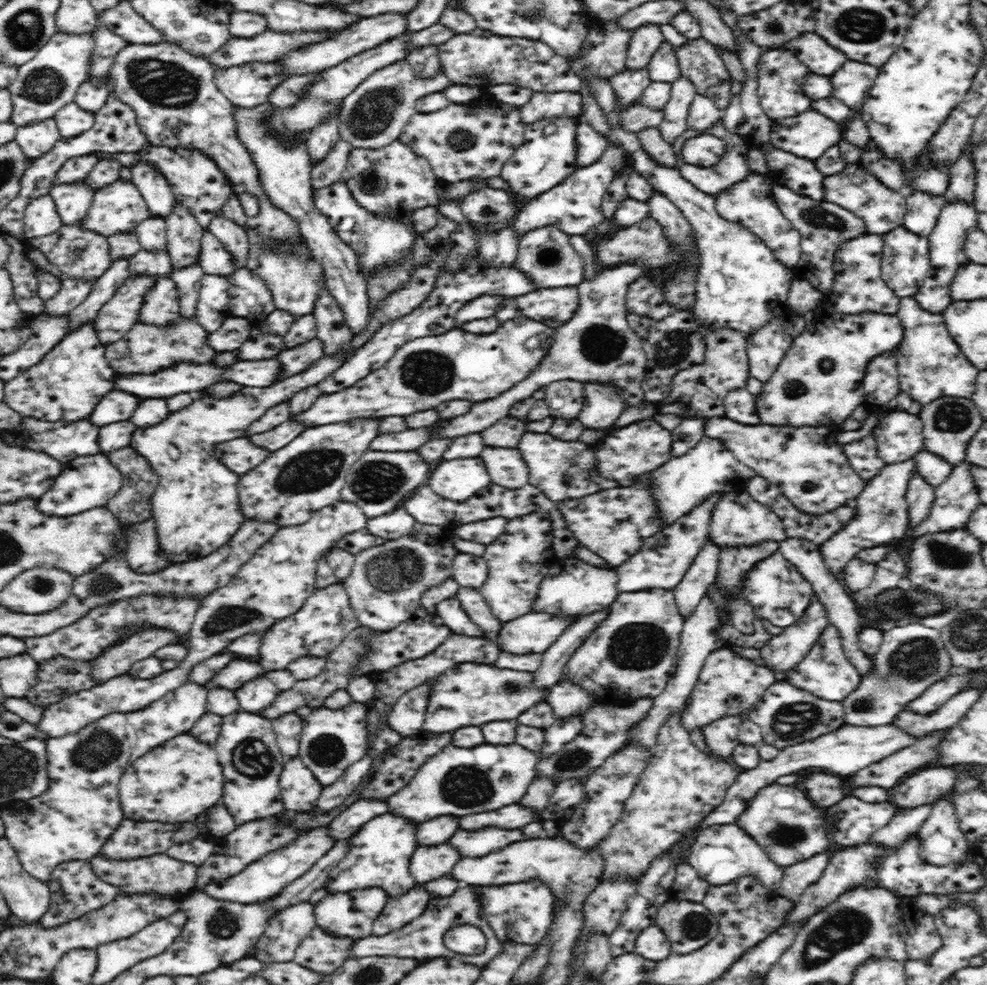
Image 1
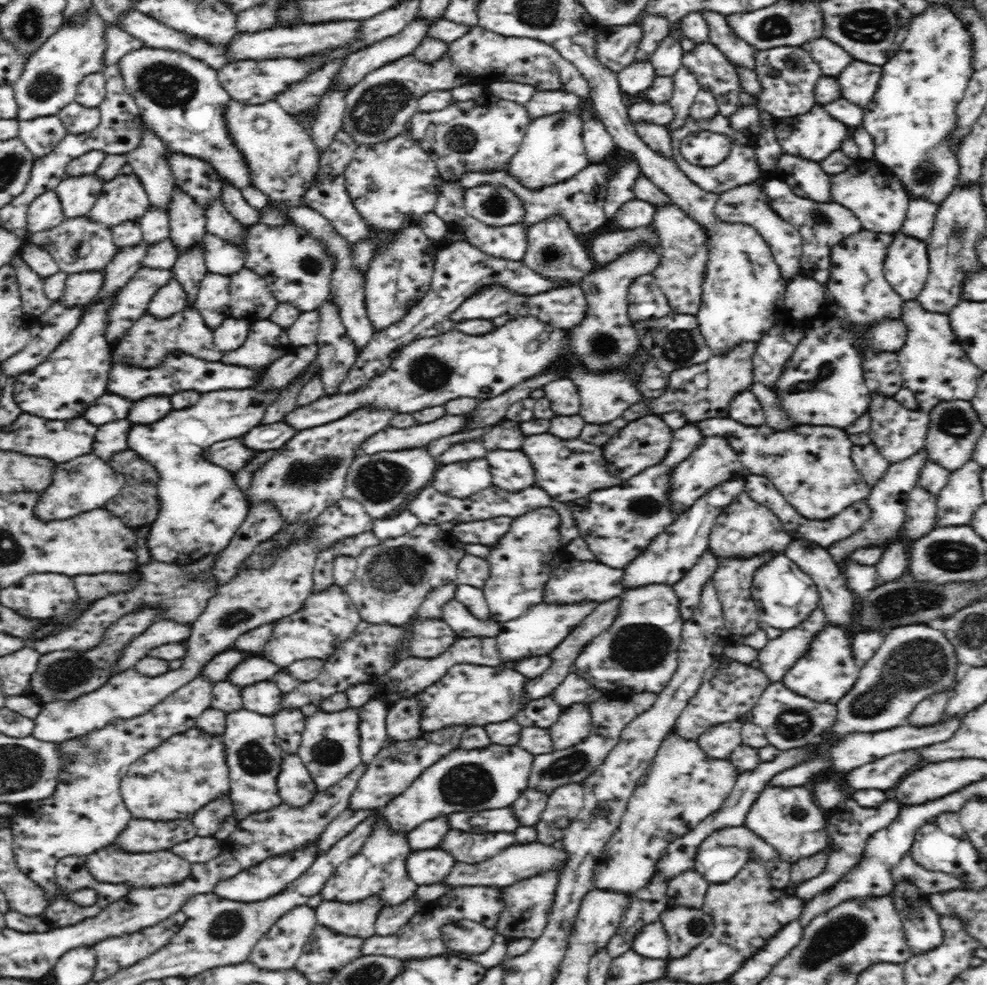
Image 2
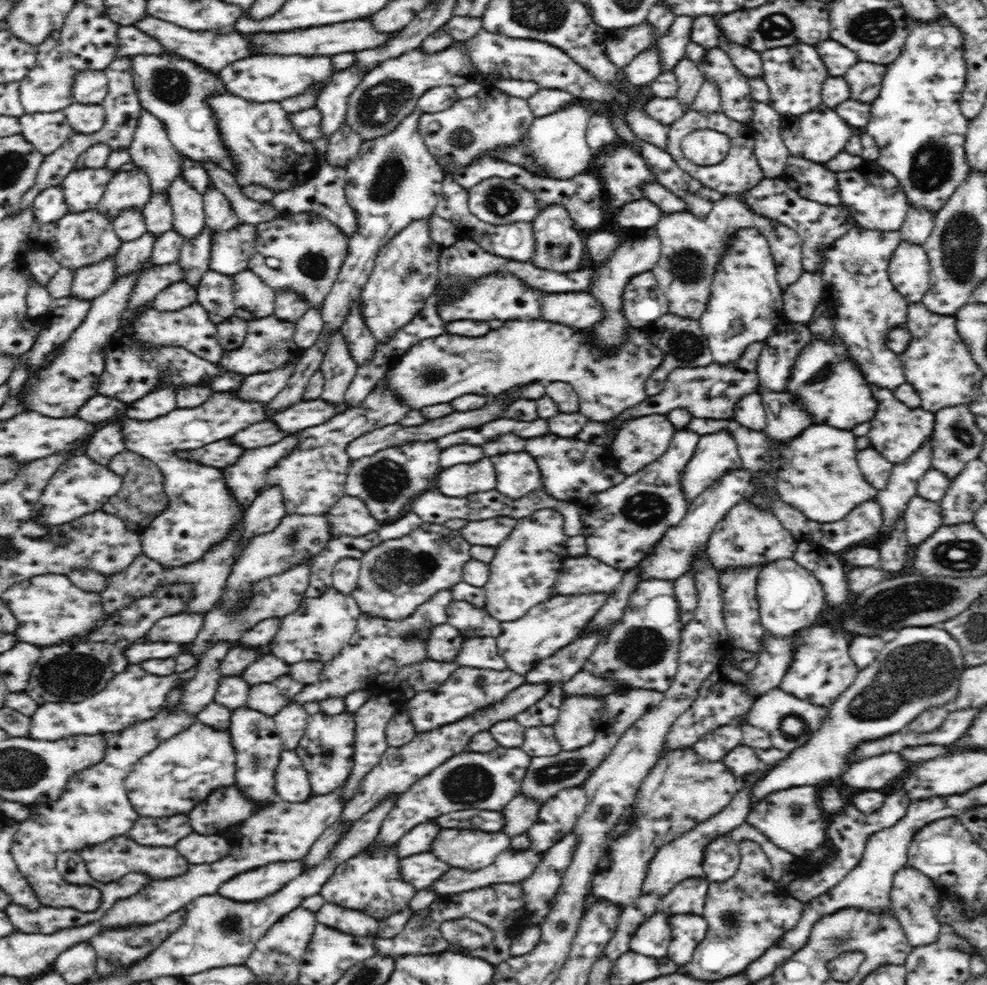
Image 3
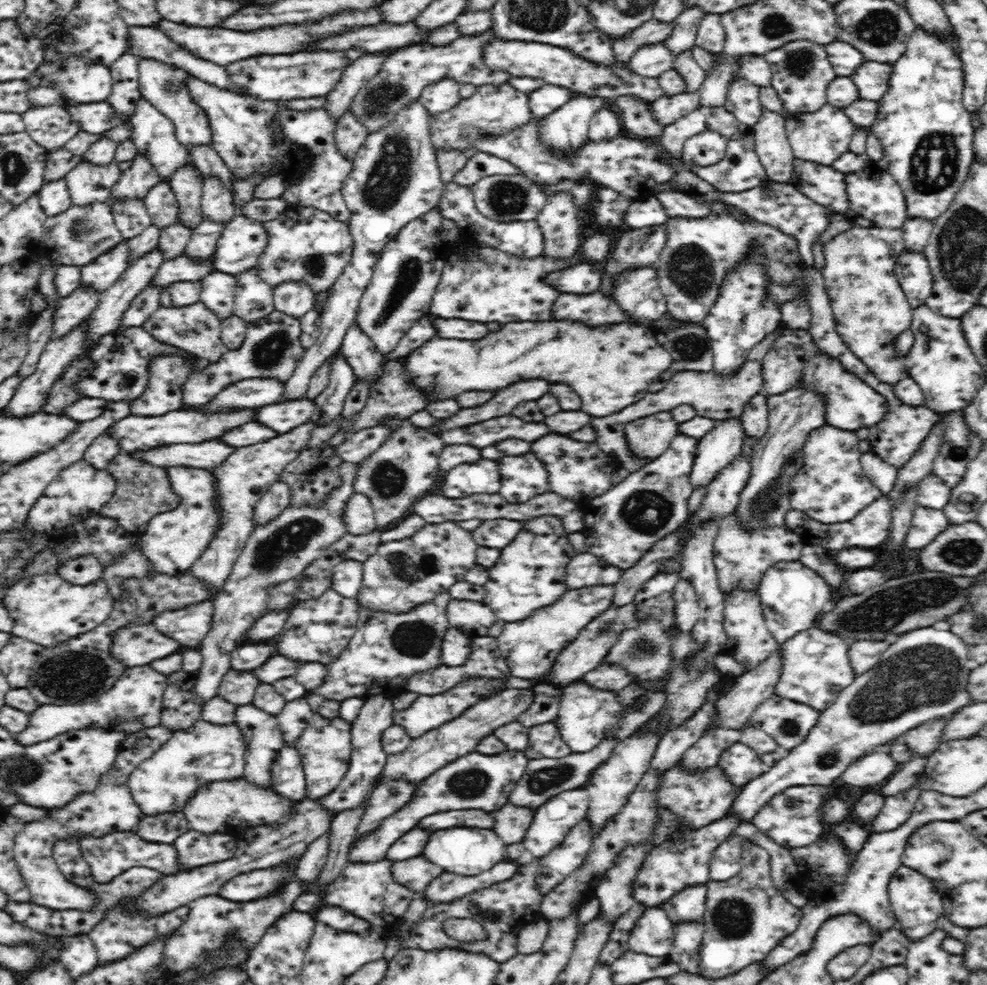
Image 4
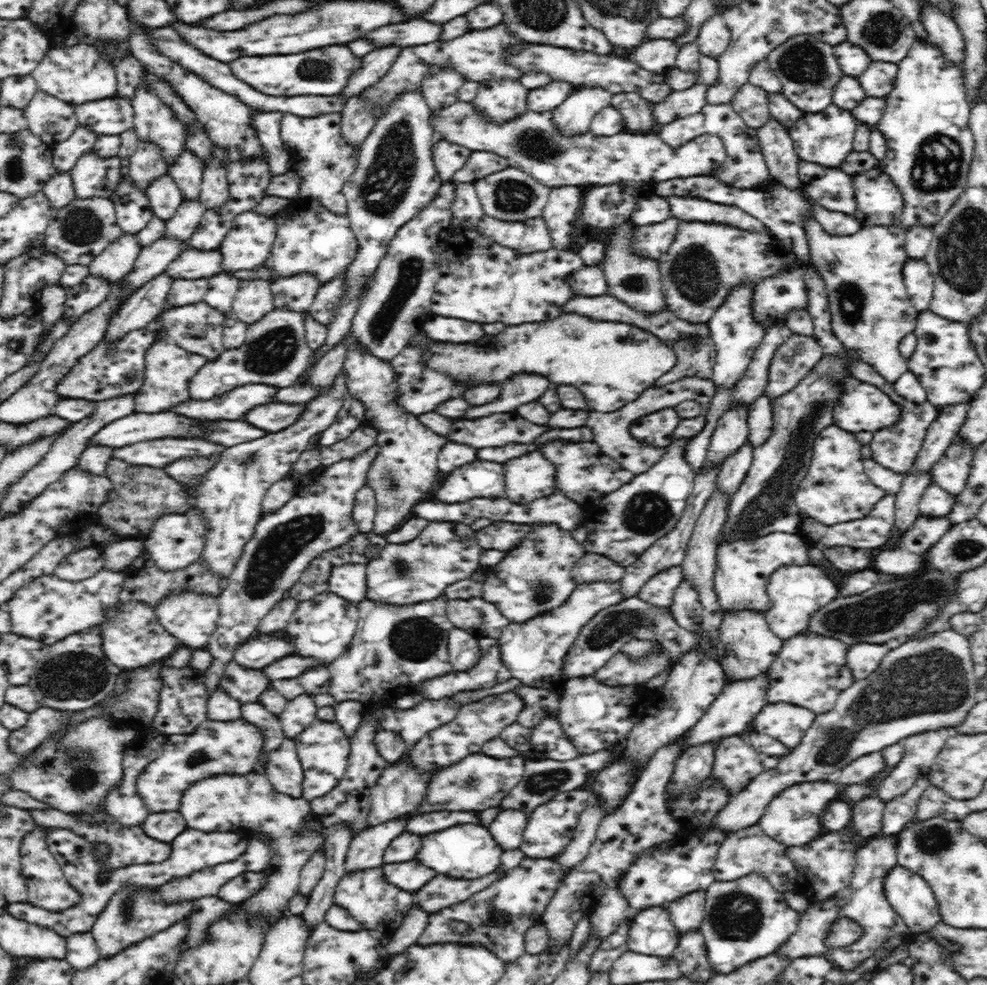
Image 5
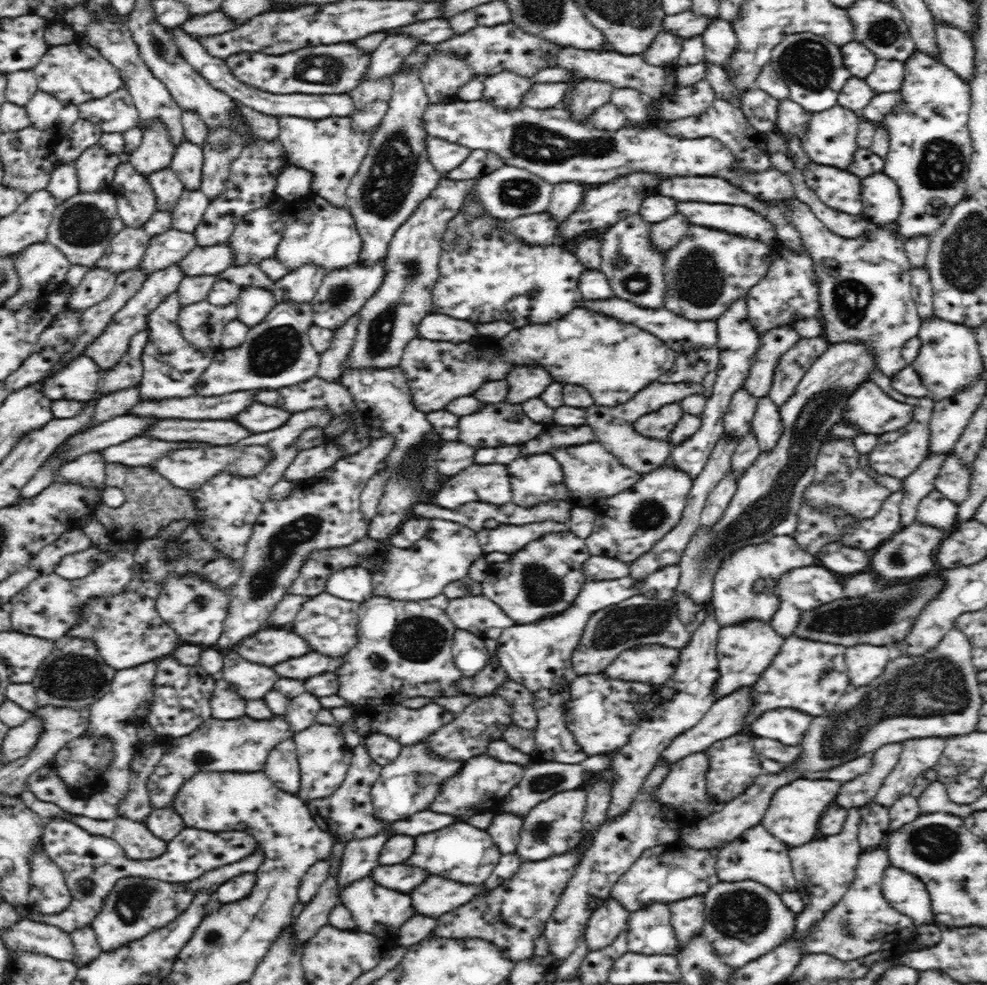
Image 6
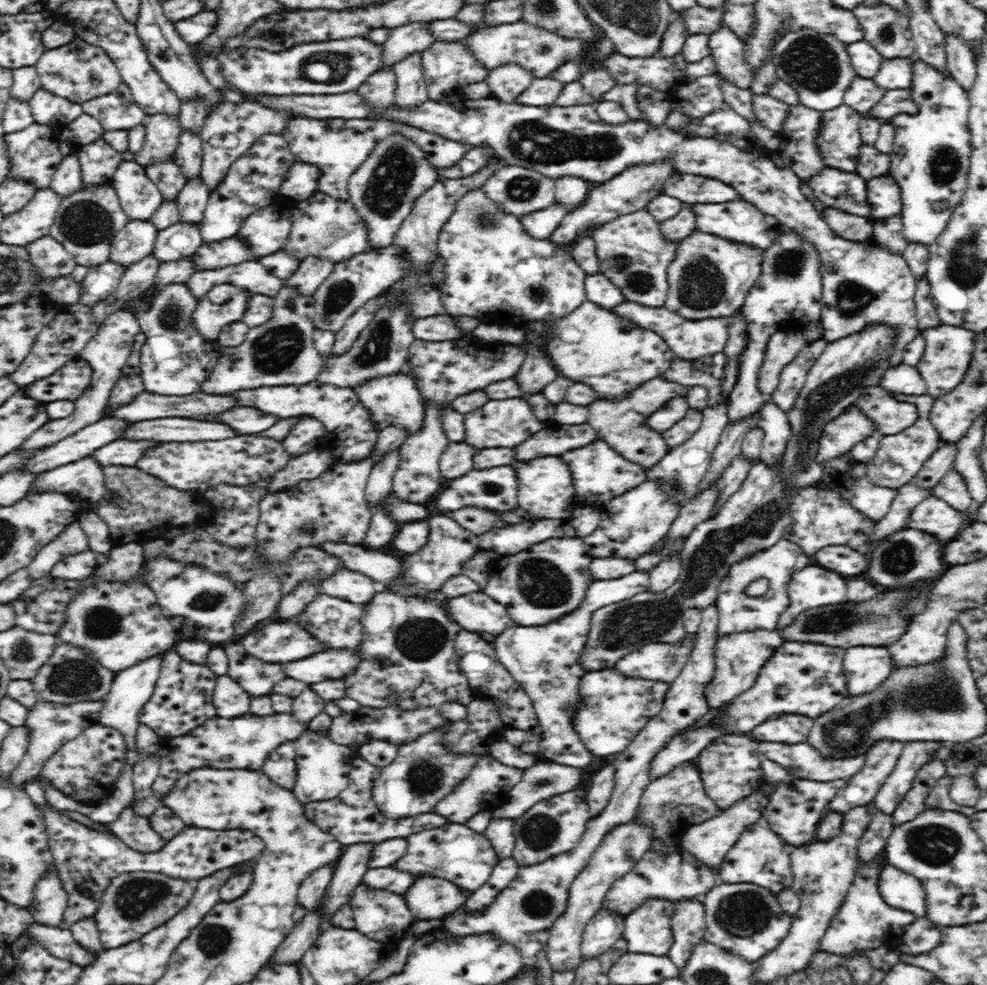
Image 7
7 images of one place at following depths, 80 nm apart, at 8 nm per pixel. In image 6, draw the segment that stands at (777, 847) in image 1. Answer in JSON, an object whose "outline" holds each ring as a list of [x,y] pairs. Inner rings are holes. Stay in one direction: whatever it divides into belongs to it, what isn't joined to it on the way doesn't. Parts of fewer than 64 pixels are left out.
{"outline":[[[794,780],[792,784],[782,786],[782,790],[776,790],[776,796],[772,798],[760,825],[790,847],[813,841],[819,837],[822,812],[835,802],[842,786],[842,783],[832,780]]]}

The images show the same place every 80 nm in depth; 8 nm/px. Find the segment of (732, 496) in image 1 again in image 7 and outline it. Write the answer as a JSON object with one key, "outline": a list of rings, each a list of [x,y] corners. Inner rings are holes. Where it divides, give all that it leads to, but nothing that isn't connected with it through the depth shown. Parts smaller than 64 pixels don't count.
{"outline":[[[781,539],[774,545],[763,551],[747,554],[743,559],[729,566],[718,589],[717,611],[719,612],[719,624],[716,630],[718,637],[722,635],[751,631],[756,629],[777,630],[778,619],[786,606],[788,606],[787,586],[792,574],[804,566],[810,566],[812,560],[806,556],[802,549],[788,539]],[[758,578],[768,578],[769,589],[762,596],[752,597],[746,594],[746,588]]]}

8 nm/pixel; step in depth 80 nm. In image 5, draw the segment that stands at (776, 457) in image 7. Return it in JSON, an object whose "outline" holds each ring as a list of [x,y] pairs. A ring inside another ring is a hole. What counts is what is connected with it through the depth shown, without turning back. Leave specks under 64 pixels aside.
{"outline":[[[762,395],[749,404],[748,420],[749,435],[748,440],[753,446],[763,445],[768,440],[772,432],[773,410],[770,397]]]}

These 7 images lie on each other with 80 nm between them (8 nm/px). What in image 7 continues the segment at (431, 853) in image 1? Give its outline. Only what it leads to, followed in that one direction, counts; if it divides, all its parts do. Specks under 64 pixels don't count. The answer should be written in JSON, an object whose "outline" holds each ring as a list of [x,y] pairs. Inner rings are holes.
{"outline":[[[372,867],[362,876],[364,885],[372,888],[386,888],[390,892],[404,895],[417,881],[416,876],[394,867]]]}

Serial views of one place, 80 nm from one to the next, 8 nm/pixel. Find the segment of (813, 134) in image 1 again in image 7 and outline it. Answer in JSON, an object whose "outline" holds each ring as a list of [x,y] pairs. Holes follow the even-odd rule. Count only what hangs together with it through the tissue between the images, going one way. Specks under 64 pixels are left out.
{"outline":[[[842,103],[822,113],[817,149],[828,167],[854,173],[862,144],[860,121],[864,114]]]}

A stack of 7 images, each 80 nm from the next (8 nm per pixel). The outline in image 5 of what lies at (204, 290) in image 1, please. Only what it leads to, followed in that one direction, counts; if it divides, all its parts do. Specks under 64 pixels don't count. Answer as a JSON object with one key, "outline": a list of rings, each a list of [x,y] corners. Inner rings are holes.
{"outline":[[[223,271],[220,274],[210,276],[208,278],[210,288],[206,291],[203,302],[224,315],[230,314],[235,294],[239,289],[239,282],[231,274]]]}

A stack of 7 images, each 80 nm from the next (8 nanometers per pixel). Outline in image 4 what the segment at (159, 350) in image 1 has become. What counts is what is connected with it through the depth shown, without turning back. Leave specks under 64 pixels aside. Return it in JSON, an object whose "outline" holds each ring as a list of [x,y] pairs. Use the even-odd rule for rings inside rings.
{"outline":[[[202,302],[181,307],[163,308],[156,310],[150,318],[142,323],[142,328],[156,340],[164,344],[178,347],[205,363],[218,362],[229,348],[221,341],[221,323],[212,310],[206,308]]]}

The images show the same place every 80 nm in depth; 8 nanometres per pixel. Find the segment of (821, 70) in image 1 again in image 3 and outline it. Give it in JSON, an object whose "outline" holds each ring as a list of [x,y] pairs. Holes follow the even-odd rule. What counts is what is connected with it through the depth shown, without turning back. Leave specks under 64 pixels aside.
{"outline":[[[822,40],[822,42],[818,42],[815,46],[820,58],[826,65],[830,77],[844,76],[846,71],[853,64],[856,64],[856,61],[860,61],[855,52],[834,40]]]}

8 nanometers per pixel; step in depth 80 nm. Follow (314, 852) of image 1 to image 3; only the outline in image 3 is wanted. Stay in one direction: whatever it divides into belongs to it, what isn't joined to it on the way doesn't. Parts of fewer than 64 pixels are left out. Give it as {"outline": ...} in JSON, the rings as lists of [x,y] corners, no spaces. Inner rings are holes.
{"outline":[[[298,860],[266,864],[262,868],[238,874],[236,878],[220,884],[217,893],[236,902],[262,900],[284,888],[290,880],[300,876],[302,870],[304,870],[304,862]]]}

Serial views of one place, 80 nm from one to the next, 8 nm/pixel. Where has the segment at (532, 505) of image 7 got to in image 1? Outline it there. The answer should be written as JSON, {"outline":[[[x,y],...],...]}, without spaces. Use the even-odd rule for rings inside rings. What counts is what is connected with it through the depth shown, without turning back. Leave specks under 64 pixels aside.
{"outline":[[[486,446],[480,458],[484,460],[494,484],[504,488],[520,488],[528,482],[528,468],[518,450]]]}

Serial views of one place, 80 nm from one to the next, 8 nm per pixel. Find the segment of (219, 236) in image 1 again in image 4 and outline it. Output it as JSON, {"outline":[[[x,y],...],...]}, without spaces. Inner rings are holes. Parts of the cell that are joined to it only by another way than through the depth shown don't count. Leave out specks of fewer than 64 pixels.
{"outline":[[[215,176],[203,177],[200,210],[205,218],[214,222],[229,223],[239,210],[234,205],[233,193],[223,187]]]}

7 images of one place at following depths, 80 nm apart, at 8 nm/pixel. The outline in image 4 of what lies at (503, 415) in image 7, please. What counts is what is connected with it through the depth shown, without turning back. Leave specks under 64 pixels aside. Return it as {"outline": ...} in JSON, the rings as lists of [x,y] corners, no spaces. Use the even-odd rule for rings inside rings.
{"outline":[[[502,416],[476,426],[441,432],[440,437],[445,445],[470,444],[476,448],[486,448],[506,438],[520,438],[526,442],[534,442],[546,434],[550,434],[550,430],[546,428],[544,422],[524,422],[516,416]]]}

